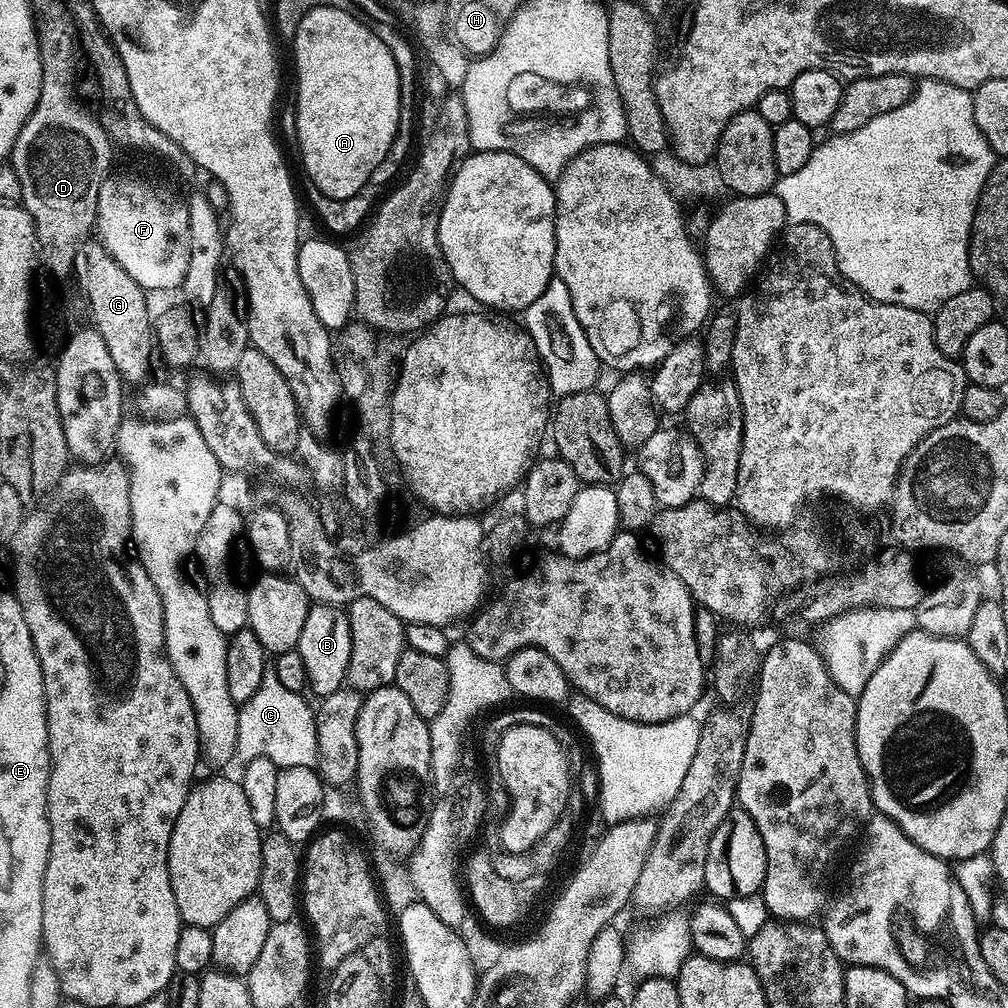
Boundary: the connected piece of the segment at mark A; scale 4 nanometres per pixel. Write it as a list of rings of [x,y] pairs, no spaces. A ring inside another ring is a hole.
[[[322,5],[314,8],[302,18],[297,27],[296,36],[290,41],[292,52],[296,55],[296,140],[300,143],[300,156],[304,159],[304,172],[312,179],[311,187],[330,198],[344,199],[358,194],[363,188],[369,187],[374,170],[378,170],[378,162],[386,158],[396,133],[400,131],[400,83],[398,82],[398,66],[394,62],[394,54],[378,38],[375,27],[363,24],[361,17],[352,10],[338,10],[333,6]]]

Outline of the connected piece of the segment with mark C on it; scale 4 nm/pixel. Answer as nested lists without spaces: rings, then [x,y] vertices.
[[[275,670],[264,673],[262,682],[248,694],[248,701],[238,708],[238,742],[232,755],[232,764],[243,770],[254,758],[270,758],[279,769],[290,766],[315,765],[317,730],[315,711],[301,693],[286,690],[278,682]]]

